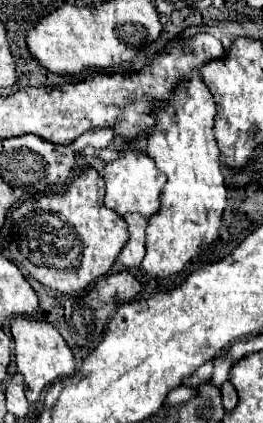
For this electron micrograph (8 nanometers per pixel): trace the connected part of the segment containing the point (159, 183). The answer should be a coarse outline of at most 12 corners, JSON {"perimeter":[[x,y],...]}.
{"perimeter":[[127,150],[103,168],[105,206],[151,218],[165,174]]}

